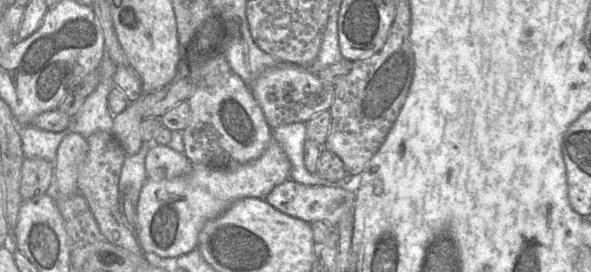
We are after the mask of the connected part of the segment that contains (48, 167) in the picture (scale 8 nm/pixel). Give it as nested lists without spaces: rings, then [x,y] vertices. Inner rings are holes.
[[[24,158],[20,176],[22,200],[46,194],[53,180],[53,163],[41,158]]]

